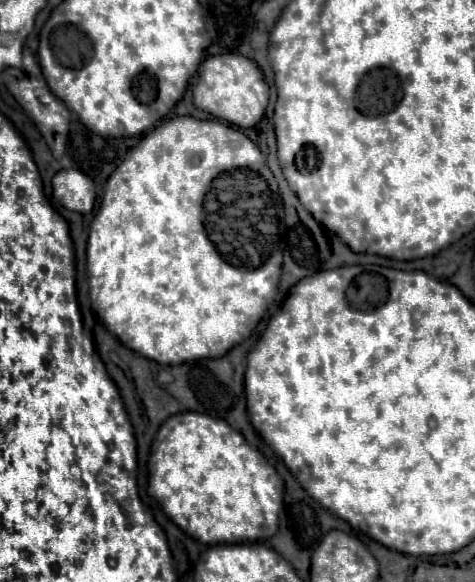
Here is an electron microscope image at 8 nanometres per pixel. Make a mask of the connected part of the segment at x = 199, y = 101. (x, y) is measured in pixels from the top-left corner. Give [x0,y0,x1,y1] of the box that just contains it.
[193,53,269,129]

